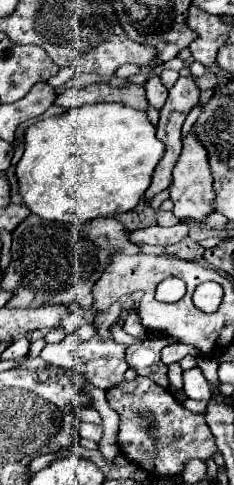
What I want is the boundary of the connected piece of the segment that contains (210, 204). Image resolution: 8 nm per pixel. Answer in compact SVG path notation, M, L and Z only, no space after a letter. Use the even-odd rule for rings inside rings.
M188 135L184 139L184 147L182 147L182 153L180 153L180 159L172 171L174 175L174 181L170 185L170 199L174 201L174 215L180 219L180 221L186 221L186 219L194 219L194 221L202 221L206 215L214 213L214 199L216 199L216 193L212 189L212 175L208 171L208 157L206 157L206 149L202 147L202 143L194 137L194 135Z

